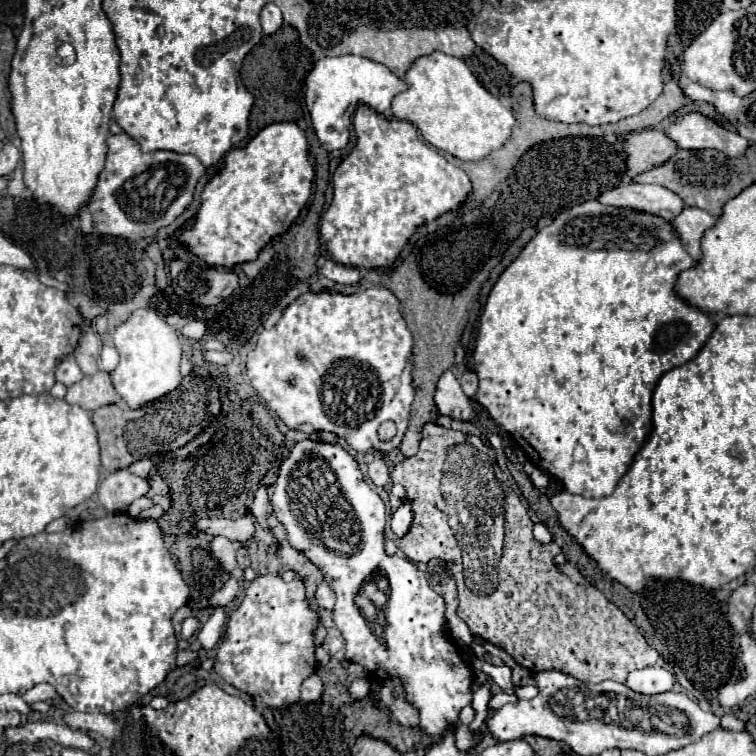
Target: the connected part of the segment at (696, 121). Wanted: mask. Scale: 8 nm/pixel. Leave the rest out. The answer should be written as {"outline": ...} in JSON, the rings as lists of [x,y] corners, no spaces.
{"outline":[[[688,112],[666,126],[668,138],[680,148],[702,150],[714,148],[726,156],[740,156],[748,148],[748,140],[736,132],[730,132],[700,112]]]}

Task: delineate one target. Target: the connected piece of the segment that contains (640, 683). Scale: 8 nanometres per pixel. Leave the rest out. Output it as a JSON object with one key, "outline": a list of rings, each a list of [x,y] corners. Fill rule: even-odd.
{"outline":[[[648,666],[634,670],[626,678],[626,686],[638,694],[660,694],[668,692],[674,686],[674,676],[660,666]]]}

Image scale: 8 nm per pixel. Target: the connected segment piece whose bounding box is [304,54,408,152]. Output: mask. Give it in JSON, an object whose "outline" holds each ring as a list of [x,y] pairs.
{"outline":[[[352,54],[338,58],[326,56],[316,61],[305,79],[305,85],[304,100],[310,112],[312,128],[326,152],[342,150],[348,144],[352,116],[360,104],[366,104],[382,114],[390,108],[392,98],[408,88],[404,80],[394,76],[384,64]]]}

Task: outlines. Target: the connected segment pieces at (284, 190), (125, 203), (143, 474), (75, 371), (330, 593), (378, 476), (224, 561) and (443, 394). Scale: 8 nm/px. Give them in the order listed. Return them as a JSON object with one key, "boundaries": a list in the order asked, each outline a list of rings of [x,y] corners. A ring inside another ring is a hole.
{"boundaries":[[[[276,122],[276,124],[270,124],[270,126],[266,126],[264,130],[260,130],[244,148],[234,148],[234,150],[230,150],[230,152],[224,156],[224,168],[222,168],[218,174],[214,174],[214,176],[210,178],[210,182],[204,186],[202,204],[200,204],[200,210],[198,210],[198,216],[196,216],[192,228],[182,230],[182,234],[178,236],[178,240],[180,240],[194,256],[198,256],[200,260],[204,260],[208,266],[232,268],[232,266],[236,266],[236,264],[244,264],[244,262],[256,260],[258,254],[260,254],[260,250],[262,250],[266,244],[270,244],[273,238],[284,234],[284,232],[292,226],[292,222],[296,220],[296,216],[300,214],[300,210],[302,210],[304,204],[308,202],[308,196],[310,196],[310,194],[312,194],[312,164],[310,164],[310,160],[308,160],[308,142],[306,142],[304,132],[302,132],[294,122]],[[234,192],[236,192],[236,196],[240,194],[240,198],[242,198],[242,200],[236,202],[236,204],[234,204]]],[[[128,134],[108,136],[108,154],[104,170],[100,172],[98,186],[88,202],[88,210],[94,220],[94,228],[98,228],[104,236],[120,236],[128,240],[142,240],[154,236],[162,226],[168,226],[184,212],[184,208],[192,202],[196,182],[206,172],[202,162],[192,154],[176,154],[158,150],[154,154],[142,154],[136,140],[132,140]]],[[[138,460],[138,462],[134,462],[134,464],[130,464],[128,466],[128,470],[132,472],[132,474],[136,474],[136,476],[140,476],[140,478],[148,478],[148,474],[150,474],[150,470],[154,468],[154,464],[152,464],[152,460]]],[[[68,354],[66,358],[62,358],[62,362],[56,368],[56,382],[62,382],[64,386],[72,386],[82,378],[82,370],[78,368],[76,360],[72,354]]],[[[322,582],[322,584],[318,586],[318,590],[316,590],[316,604],[318,604],[320,608],[332,610],[332,608],[334,608],[334,602],[336,602],[336,594],[334,594],[334,590],[330,588],[330,584]]],[[[382,456],[374,458],[370,464],[368,464],[368,476],[372,478],[372,482],[380,488],[386,486],[388,482],[388,466],[386,466],[386,460]]],[[[216,536],[210,542],[210,554],[220,562],[224,572],[232,572],[236,568],[236,550],[240,548],[240,542],[230,542],[228,538]]],[[[446,370],[440,376],[436,392],[434,392],[434,400],[436,400],[436,406],[438,406],[440,414],[446,414],[446,416],[458,418],[458,420],[472,420],[474,418],[470,400],[462,392],[460,382],[452,374],[452,370]]]]}

